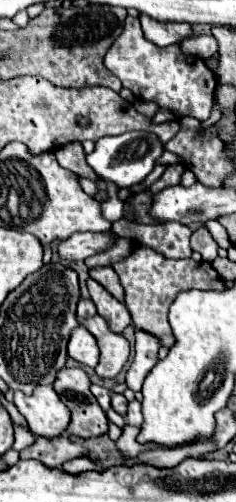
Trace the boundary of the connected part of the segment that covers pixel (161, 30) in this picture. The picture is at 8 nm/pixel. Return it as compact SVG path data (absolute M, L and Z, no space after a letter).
M140 16L142 22L142 30L146 34L146 38L158 46L170 46L170 44L178 44L184 38L192 36L192 26L186 24L176 24L176 22L158 22L154 18L146 18Z

